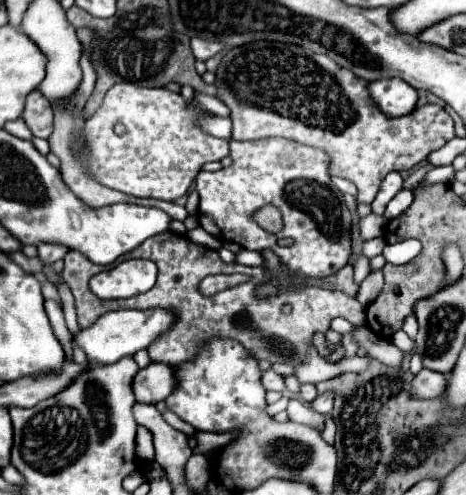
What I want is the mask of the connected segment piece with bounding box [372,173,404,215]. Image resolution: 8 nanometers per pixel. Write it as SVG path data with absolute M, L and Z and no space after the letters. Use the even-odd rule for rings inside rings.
M388 173L386 179L382 181L382 185L380 185L380 191L378 191L376 199L372 201L372 211L382 215L386 205L388 205L388 201L402 189L402 183L404 183L404 179L402 179L400 173Z

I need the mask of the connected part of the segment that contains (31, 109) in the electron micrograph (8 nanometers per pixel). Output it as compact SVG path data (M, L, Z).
M36 89L28 95L26 99L26 109L24 109L24 123L28 125L28 129L32 131L34 137L40 139L48 139L52 133L52 107L50 101Z

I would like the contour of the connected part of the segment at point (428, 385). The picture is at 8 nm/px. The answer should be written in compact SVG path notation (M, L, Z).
M422 369L412 381L412 393L420 399L430 399L442 395L446 389L446 375L430 369Z

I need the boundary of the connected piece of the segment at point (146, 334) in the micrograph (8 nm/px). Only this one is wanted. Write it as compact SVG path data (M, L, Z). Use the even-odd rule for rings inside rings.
M120 309L102 315L92 327L82 329L78 335L74 335L74 341L84 349L88 361L106 365L106 363L116 363L122 357L132 357L140 349L148 349L150 343L154 343L160 335L164 335L174 323L176 323L174 313L166 309L142 309L142 311Z

